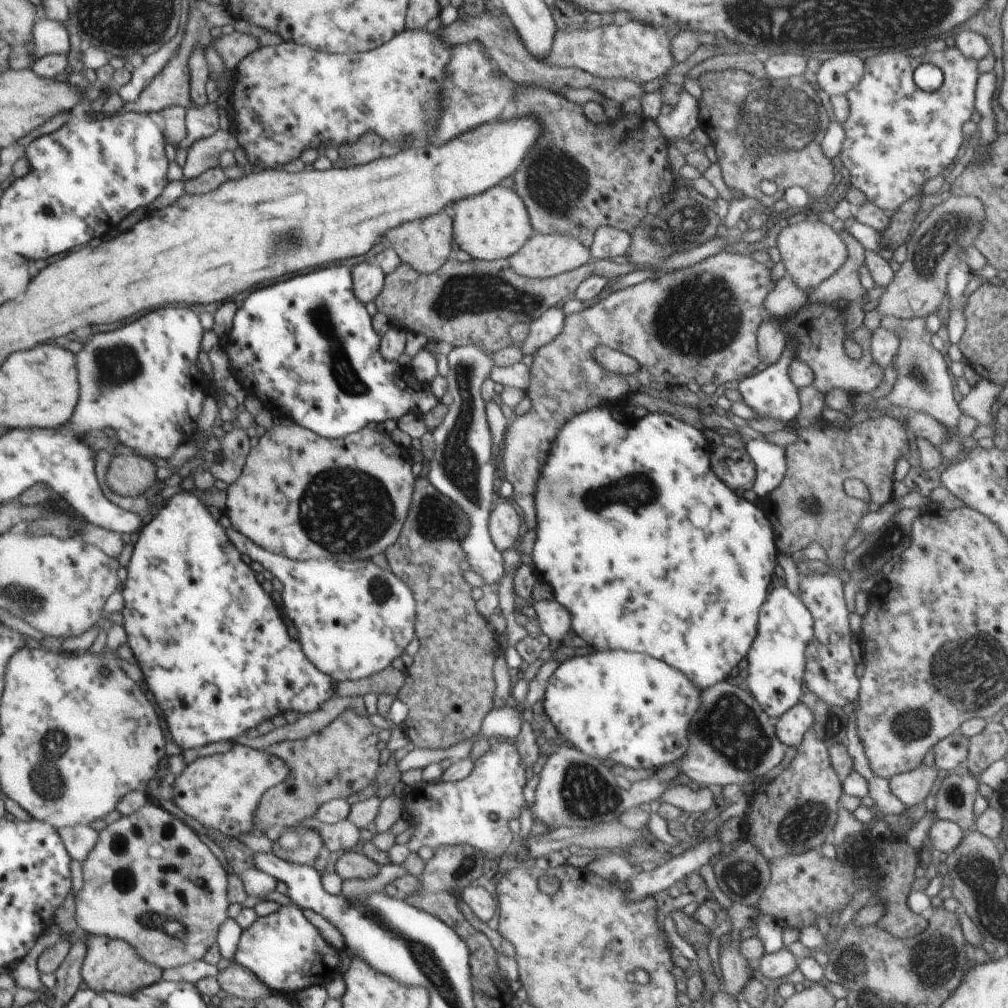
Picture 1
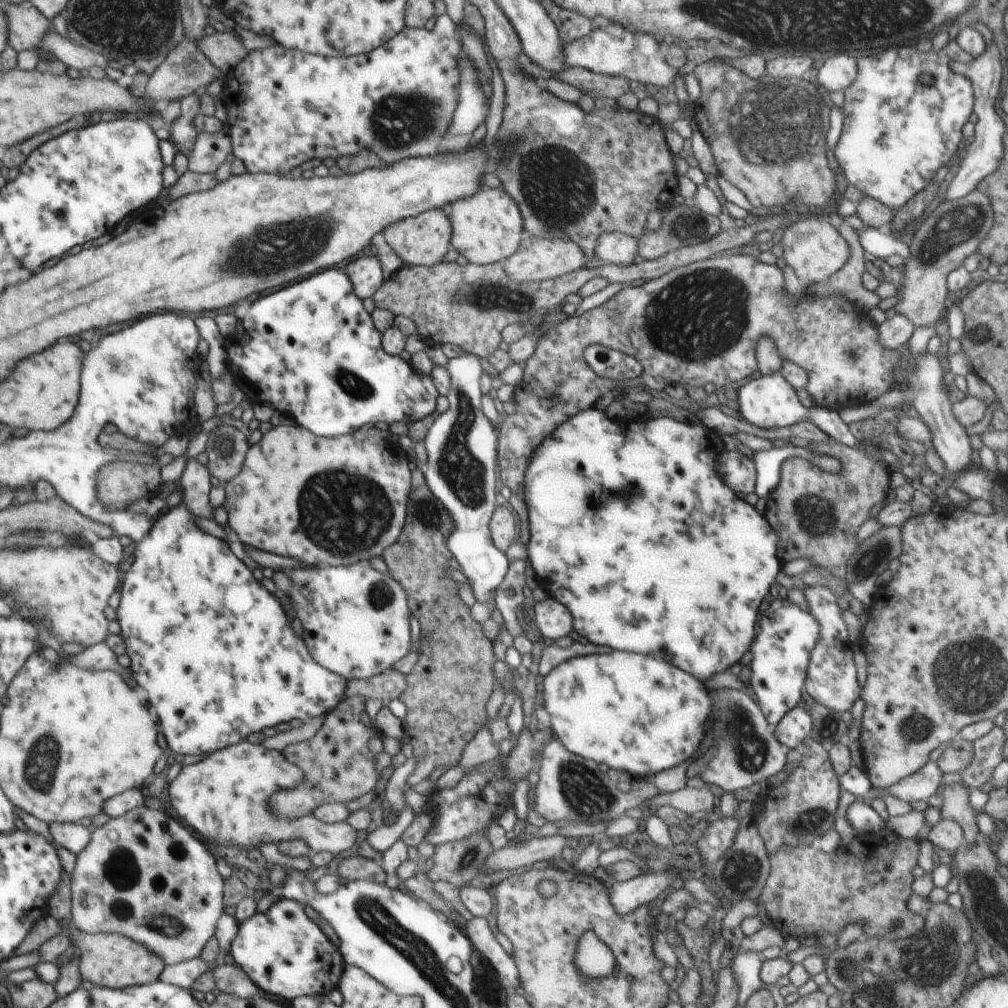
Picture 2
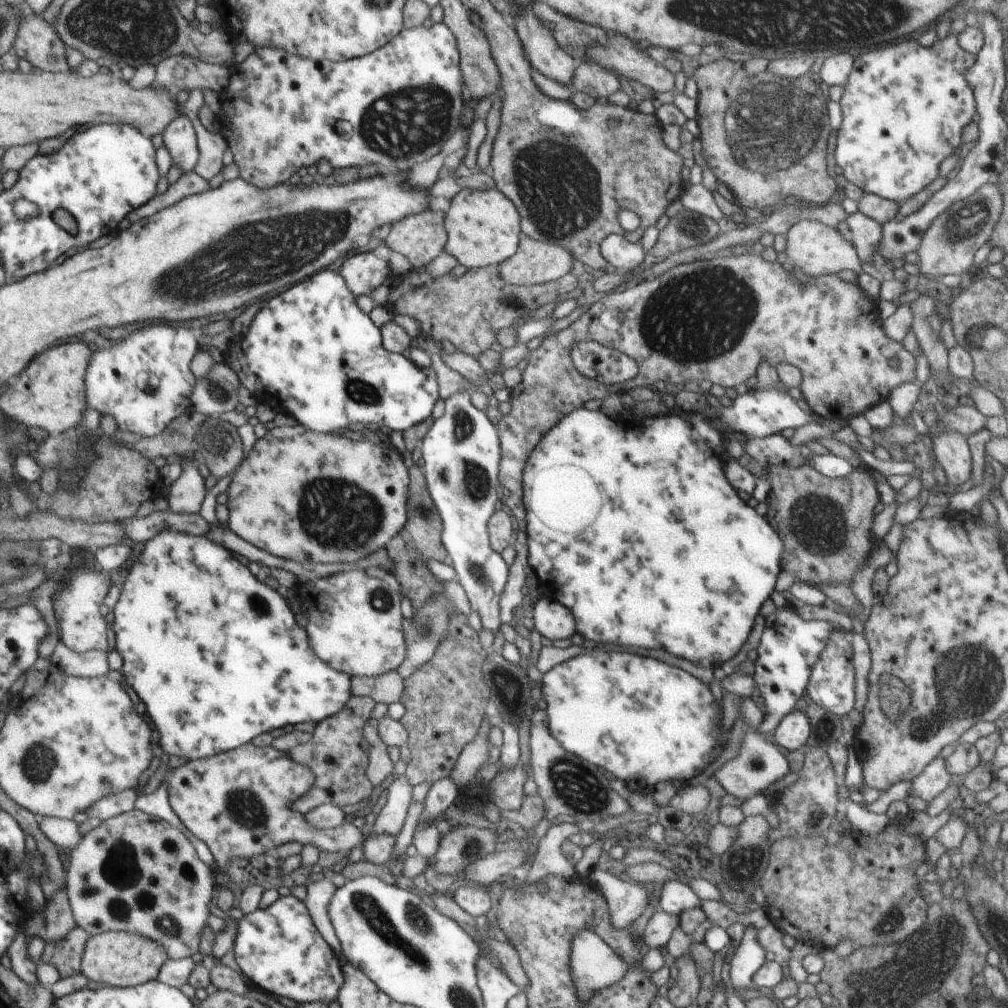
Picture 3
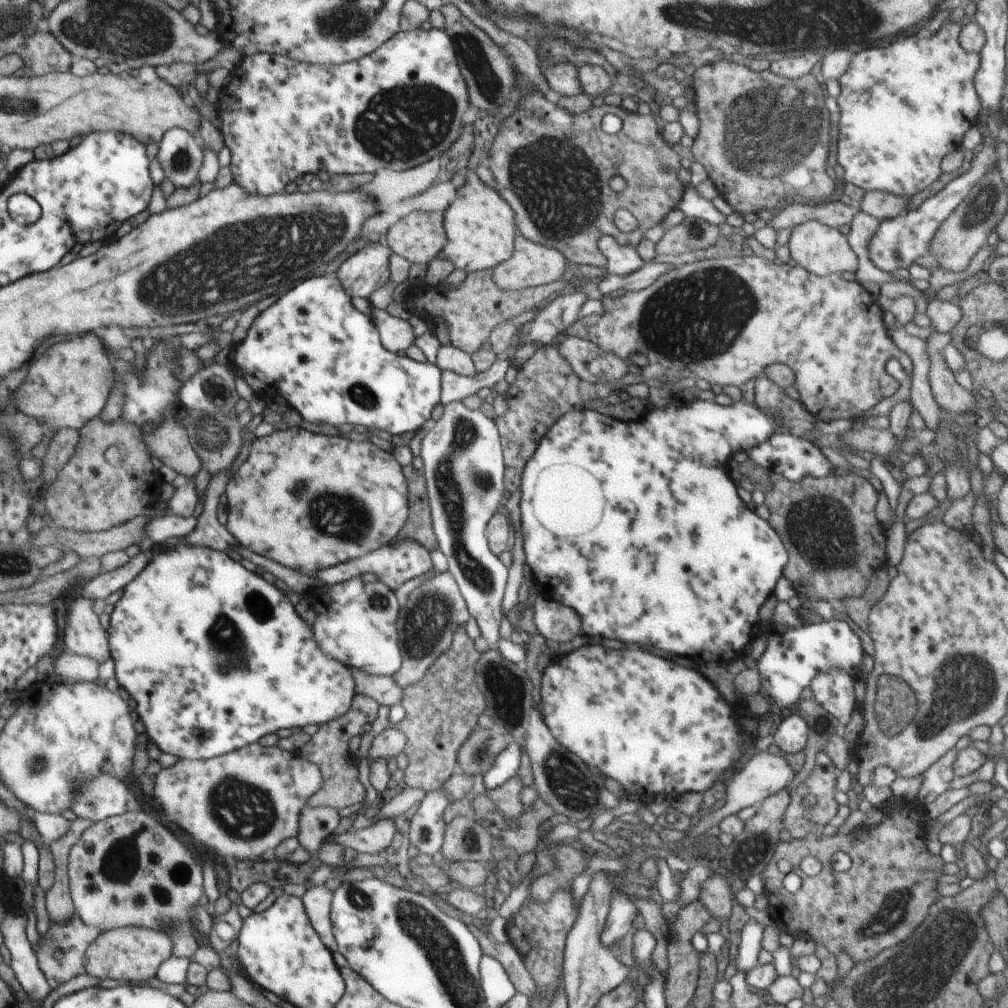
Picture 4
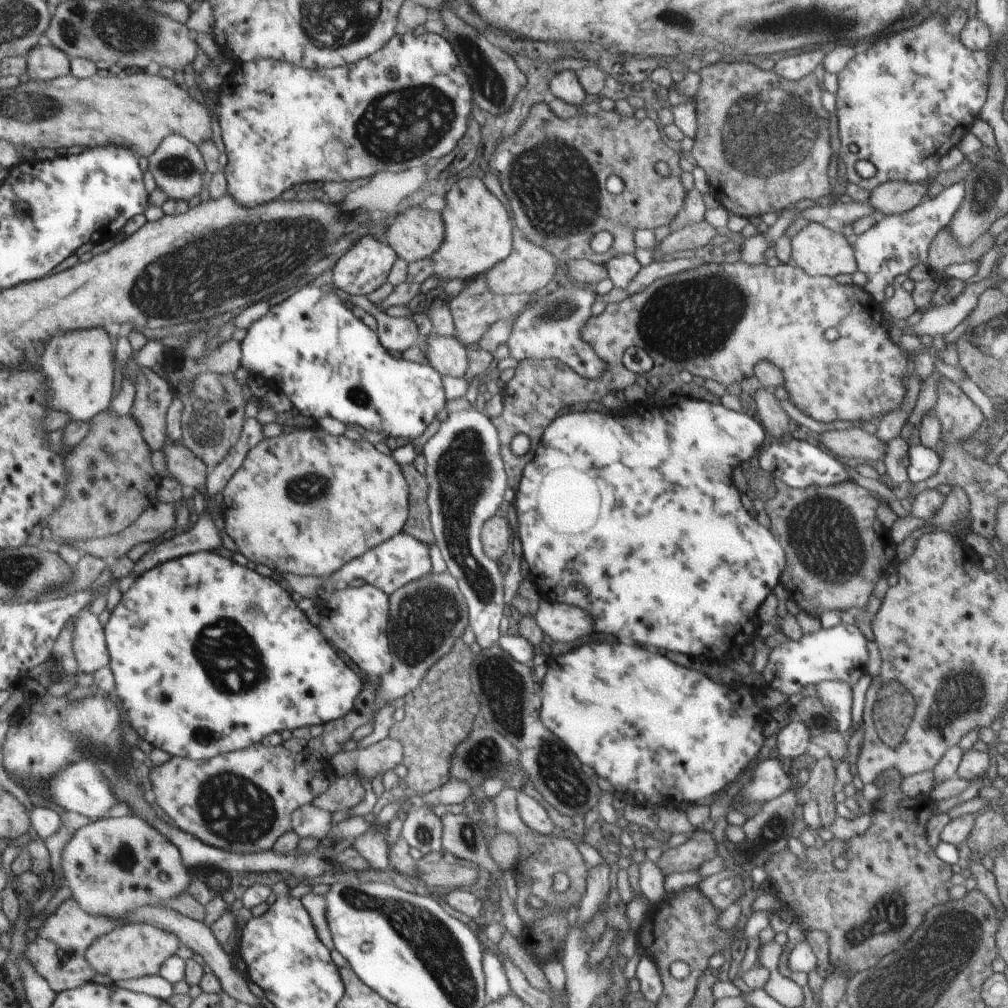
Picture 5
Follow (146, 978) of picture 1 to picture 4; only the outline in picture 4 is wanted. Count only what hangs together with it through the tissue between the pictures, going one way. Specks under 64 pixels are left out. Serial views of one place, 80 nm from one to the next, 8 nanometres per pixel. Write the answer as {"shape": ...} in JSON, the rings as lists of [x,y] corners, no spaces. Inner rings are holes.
{"shape":[[[141,926],[131,927],[116,927],[100,934],[100,940],[96,940],[96,944],[92,944],[92,948],[88,949],[88,972],[90,976],[96,976],[96,978],[119,981],[140,982],[142,980],[148,980],[148,978],[156,977],[159,966],[170,958],[170,954],[173,954],[173,940],[162,931],[158,929],[151,929]]]}

